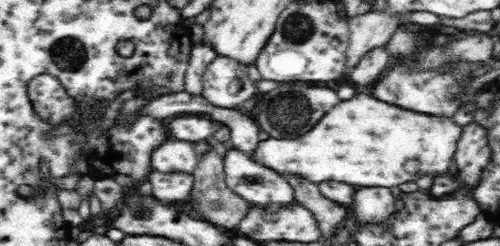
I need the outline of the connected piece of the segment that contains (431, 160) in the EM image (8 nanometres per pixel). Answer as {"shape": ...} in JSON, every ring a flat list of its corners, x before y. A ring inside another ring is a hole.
{"shape":[[356,93,350,99,338,101,326,111,306,133,296,139,274,136,257,139,251,158,274,170,282,177,298,177,320,185,324,181,344,181,350,185,384,185,394,187,416,179,422,171,440,171,448,167,448,159,455,151,461,127,451,119,426,117,410,113,396,105,374,99,368,93],[414,163,414,173,410,173]]}

